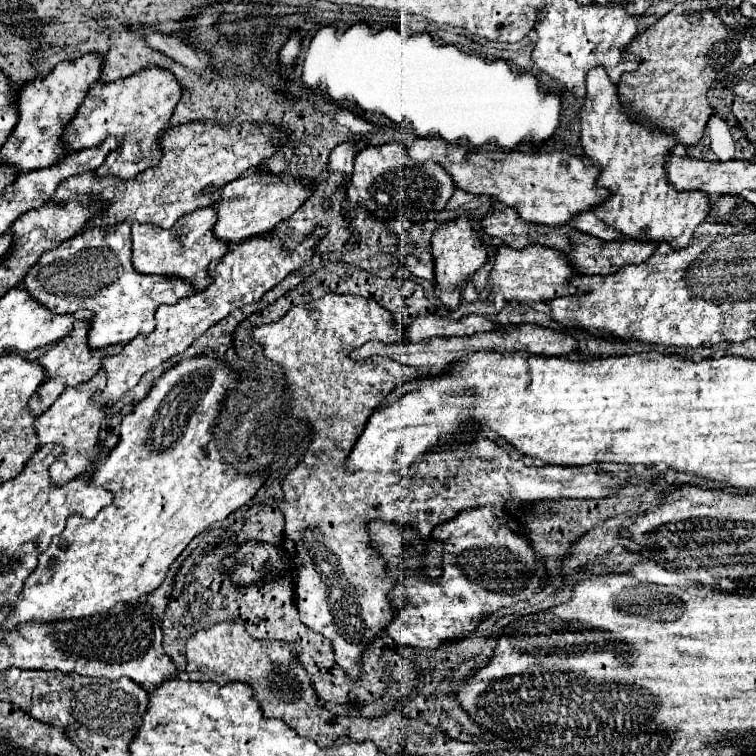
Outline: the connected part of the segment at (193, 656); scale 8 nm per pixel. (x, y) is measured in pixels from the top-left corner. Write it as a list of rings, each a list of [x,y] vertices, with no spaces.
[[[222,621],[210,629],[194,633],[186,641],[186,657],[186,673],[190,681],[214,681],[218,685],[224,685],[224,681],[242,681],[250,685],[264,717],[282,719],[300,737],[312,739],[320,747],[328,747],[340,737],[350,737],[358,743],[372,741],[386,753],[402,751],[402,733],[394,725],[396,719],[400,719],[398,713],[388,713],[374,719],[336,717],[318,705],[318,695],[314,693],[310,675],[298,661],[298,649],[286,641],[258,641],[246,633],[242,623]]]

